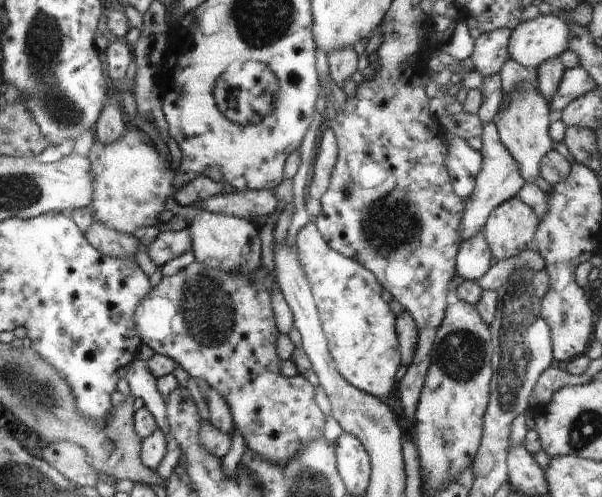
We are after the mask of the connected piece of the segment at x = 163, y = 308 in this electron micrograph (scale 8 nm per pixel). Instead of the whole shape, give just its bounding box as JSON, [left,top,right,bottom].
[134,261,325,465]

